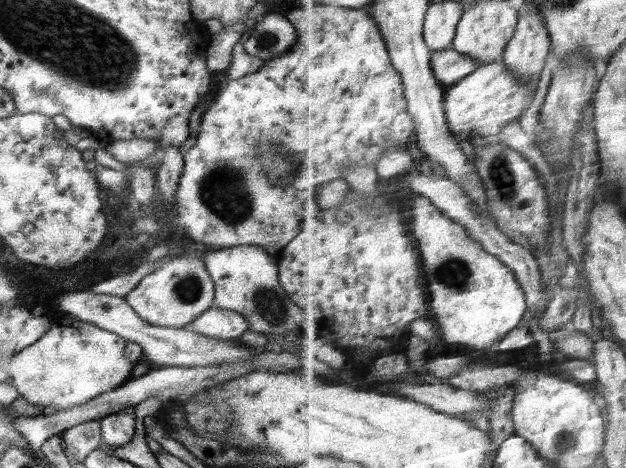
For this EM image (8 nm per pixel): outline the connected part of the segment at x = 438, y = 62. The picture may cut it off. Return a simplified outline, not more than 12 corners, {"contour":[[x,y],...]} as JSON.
{"contour":[[452,47],[433,52],[438,81],[449,88],[480,60]]}

